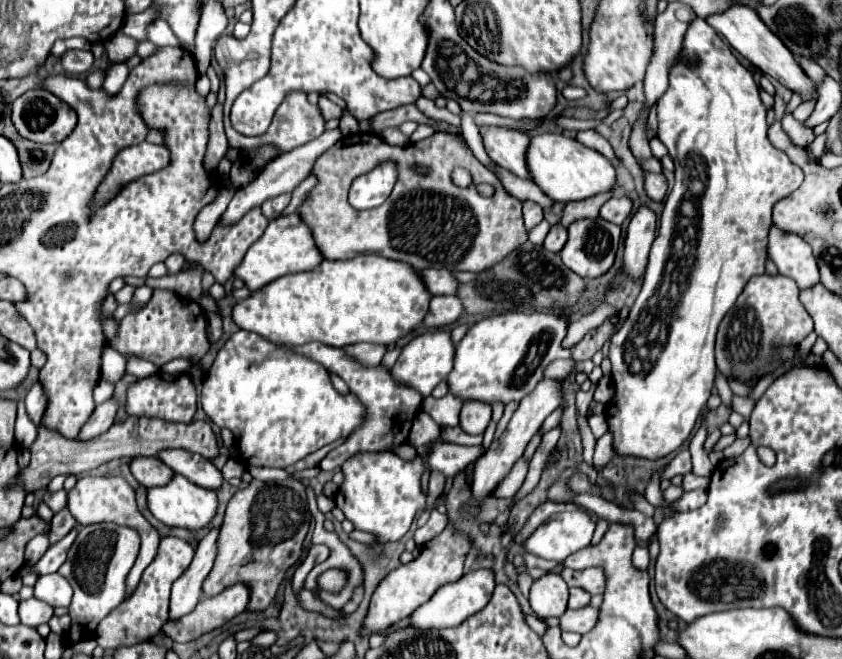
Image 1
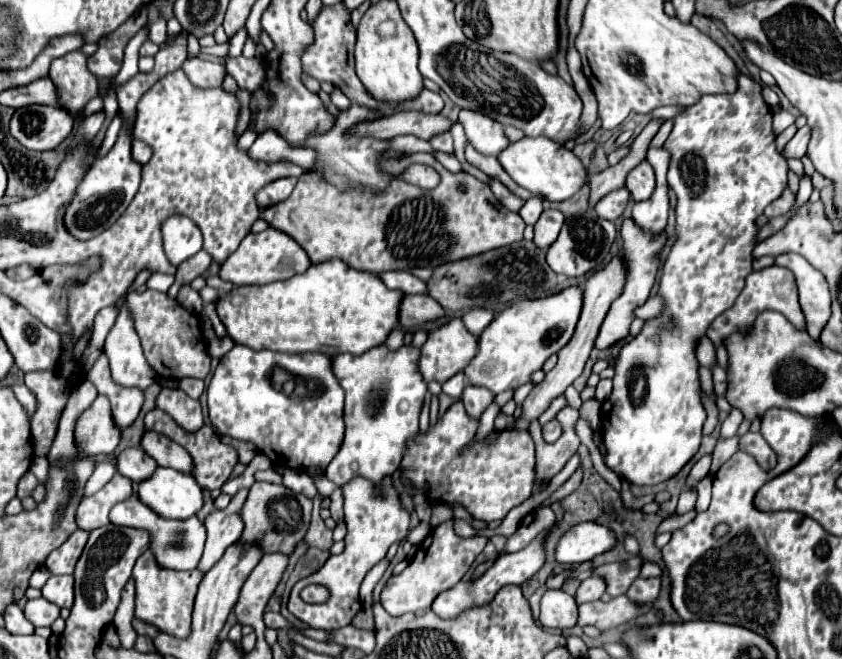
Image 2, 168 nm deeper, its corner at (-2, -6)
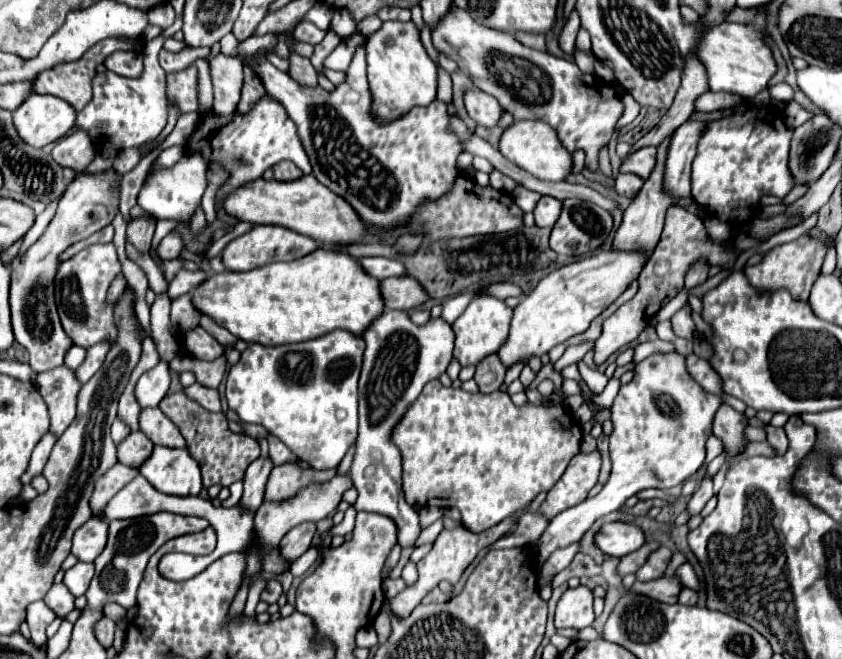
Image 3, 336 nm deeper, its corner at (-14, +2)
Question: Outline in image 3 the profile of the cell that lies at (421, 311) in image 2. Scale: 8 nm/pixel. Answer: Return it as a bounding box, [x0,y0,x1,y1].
[379,277,427,311]

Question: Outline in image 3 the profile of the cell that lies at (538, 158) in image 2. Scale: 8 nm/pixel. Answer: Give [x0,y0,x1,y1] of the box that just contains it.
[499,121,571,181]

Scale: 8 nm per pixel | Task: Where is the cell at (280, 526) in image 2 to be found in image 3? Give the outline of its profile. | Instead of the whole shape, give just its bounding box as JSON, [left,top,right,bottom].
[265,461,337,501]

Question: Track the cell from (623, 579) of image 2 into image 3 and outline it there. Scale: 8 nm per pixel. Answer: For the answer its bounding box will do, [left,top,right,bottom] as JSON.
[637,547,671,581]

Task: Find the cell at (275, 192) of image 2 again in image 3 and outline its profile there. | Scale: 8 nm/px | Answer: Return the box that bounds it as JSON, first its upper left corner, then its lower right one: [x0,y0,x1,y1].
[263,161,303,181]

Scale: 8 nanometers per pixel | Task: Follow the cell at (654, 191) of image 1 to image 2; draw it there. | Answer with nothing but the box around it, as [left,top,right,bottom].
[627,161,655,201]

